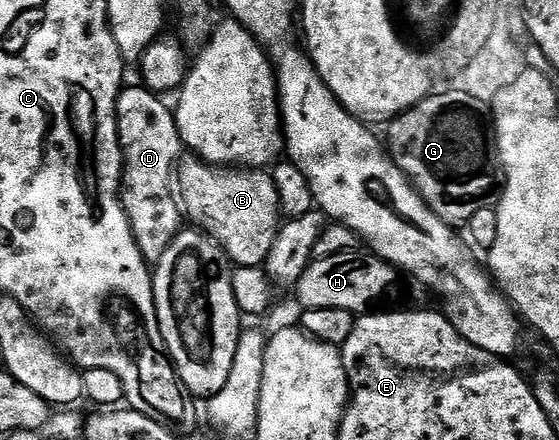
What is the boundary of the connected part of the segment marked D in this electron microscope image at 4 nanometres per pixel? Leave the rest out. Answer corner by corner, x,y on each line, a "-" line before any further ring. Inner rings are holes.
127,85
118,94
116,104
116,117
118,118
118,139
122,145
122,181
120,183
120,197
122,207
130,227
134,230
134,239
147,263
157,264
164,256
164,252
172,244
172,240
180,233
184,226
184,214
180,209
177,197
169,198
164,191
173,187
176,182
176,162
174,158
181,159
184,154
182,137
178,131
178,125
174,119
174,111
168,105
161,102
155,91
146,89
145,85

